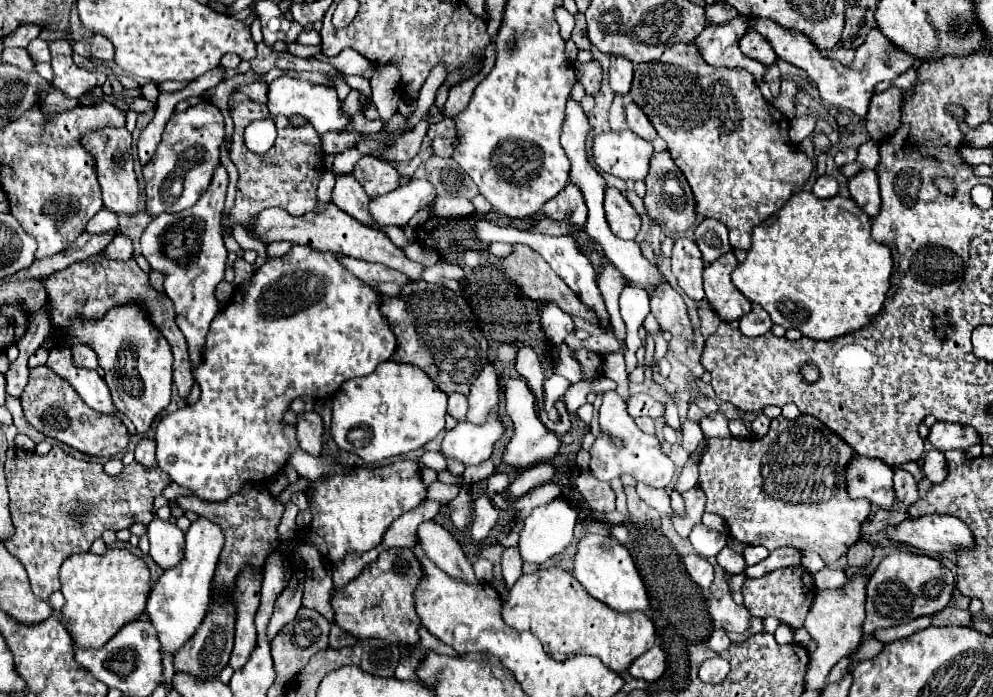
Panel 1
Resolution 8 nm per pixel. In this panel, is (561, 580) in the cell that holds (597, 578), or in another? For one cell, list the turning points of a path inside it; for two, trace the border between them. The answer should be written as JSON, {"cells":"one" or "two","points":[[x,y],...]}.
{"cells":"two","points":[[571,571],[573,577],[588,591],[590,596],[596,598],[597,601],[603,602],[612,610],[622,614],[635,611],[647,613]]}

